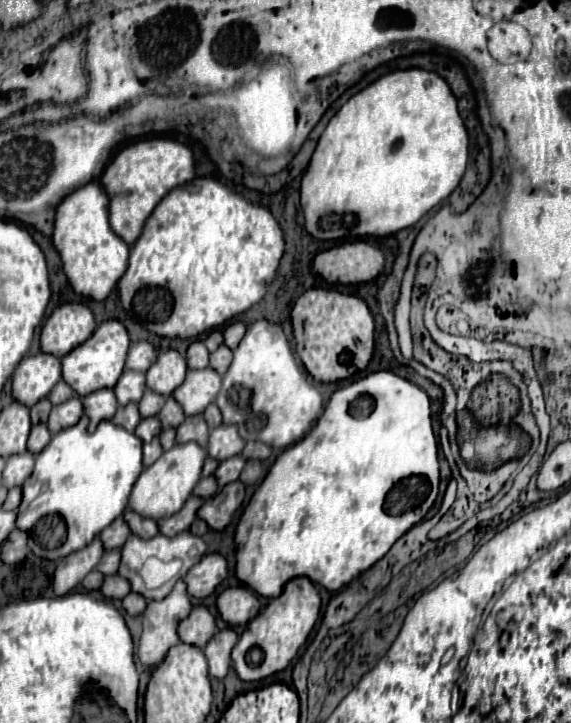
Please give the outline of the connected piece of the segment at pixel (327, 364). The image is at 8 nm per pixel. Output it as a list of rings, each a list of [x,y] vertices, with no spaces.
[[[310,289],[296,299],[290,317],[296,353],[314,379],[324,383],[340,381],[366,369],[370,363],[374,351],[375,325],[368,305],[362,299],[332,289]]]

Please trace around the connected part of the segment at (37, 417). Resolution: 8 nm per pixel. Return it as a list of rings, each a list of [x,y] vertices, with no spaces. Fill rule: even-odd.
[[[42,399],[42,401],[38,401],[34,407],[30,407],[30,419],[32,419],[32,425],[46,423],[50,409],[52,409],[52,403],[50,403],[48,399]]]

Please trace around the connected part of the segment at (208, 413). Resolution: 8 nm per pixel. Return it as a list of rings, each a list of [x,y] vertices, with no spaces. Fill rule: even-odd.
[[[210,403],[210,407],[206,407],[206,411],[204,411],[204,419],[206,419],[206,423],[208,423],[210,429],[222,425],[222,415],[220,415],[216,403]]]

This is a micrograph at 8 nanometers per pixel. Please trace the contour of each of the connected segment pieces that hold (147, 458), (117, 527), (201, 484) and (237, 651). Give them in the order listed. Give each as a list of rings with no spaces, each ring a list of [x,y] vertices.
[[[154,437],[150,443],[144,445],[144,467],[150,467],[160,455],[162,455],[162,447],[158,437]]]
[[[118,517],[110,527],[106,527],[106,531],[102,531],[100,541],[104,545],[106,551],[112,551],[112,549],[120,549],[124,545],[124,541],[128,539],[130,535],[130,529],[126,527],[126,521],[122,517]]]
[[[210,475],[210,477],[202,477],[198,481],[198,485],[194,487],[194,495],[196,497],[202,497],[202,499],[210,499],[214,493],[216,493],[218,485],[216,485],[216,479]]]
[[[294,577],[284,585],[280,597],[272,599],[266,609],[254,617],[232,649],[232,663],[242,681],[260,681],[288,667],[298,649],[306,643],[320,615],[320,594],[308,577]]]

